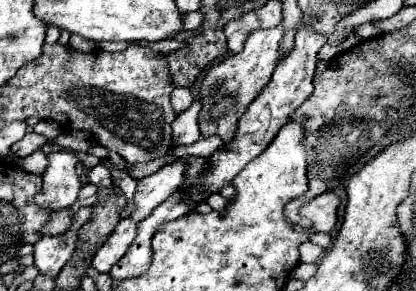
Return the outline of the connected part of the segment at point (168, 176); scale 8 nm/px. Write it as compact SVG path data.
M174 161L170 165L164 165L154 175L140 179L134 195L136 211L130 217L136 221L142 221L144 217L148 217L156 205L168 199L168 195L172 195L182 185L186 171L188 171L188 165L184 161Z

